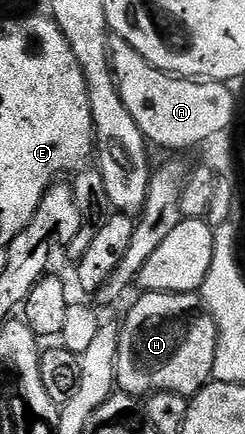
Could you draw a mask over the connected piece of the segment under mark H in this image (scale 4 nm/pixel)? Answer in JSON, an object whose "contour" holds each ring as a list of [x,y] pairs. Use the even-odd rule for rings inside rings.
{"contour":[[[166,292],[141,293],[140,299],[128,310],[124,326],[119,327],[120,343],[116,361],[116,384],[123,393],[133,396],[151,396],[158,392],[185,396],[197,394],[213,381],[212,369],[218,348],[218,332],[212,313],[204,306],[199,293],[167,294]]]}

